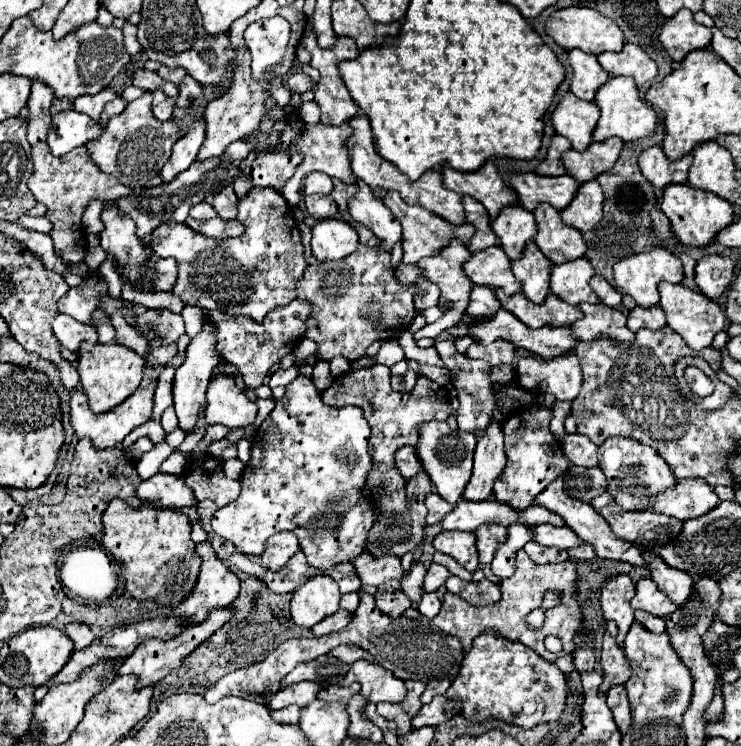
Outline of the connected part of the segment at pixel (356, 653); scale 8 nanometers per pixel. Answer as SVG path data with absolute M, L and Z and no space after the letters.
M338 646L330 654L336 656L338 660L346 662L346 664L352 664L356 660L370 660L370 652L366 652L366 650L358 648L358 646Z

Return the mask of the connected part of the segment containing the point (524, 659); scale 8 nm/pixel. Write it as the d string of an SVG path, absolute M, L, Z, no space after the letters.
M494 628L474 638L472 648L464 654L460 672L446 696L462 702L462 714L470 720L486 720L488 716L532 728L542 722L558 720L566 704L566 680L556 664L520 642L512 642Z

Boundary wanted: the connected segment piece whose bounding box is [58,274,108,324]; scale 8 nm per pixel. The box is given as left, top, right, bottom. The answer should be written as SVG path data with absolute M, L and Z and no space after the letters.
M94 274L86 280L86 284L82 284L80 288L70 288L68 294L64 294L60 300L58 300L58 312L60 314L68 314L72 316L74 320L78 322L86 322L86 324L92 324L92 312L96 308L100 308L98 304L98 298L102 294L106 294L108 288L106 288L106 282L102 276Z

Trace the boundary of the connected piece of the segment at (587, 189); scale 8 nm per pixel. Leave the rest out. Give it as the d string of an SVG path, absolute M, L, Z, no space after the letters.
M588 180L580 184L574 200L560 210L564 224L586 232L598 224L602 218L602 190L598 180Z

